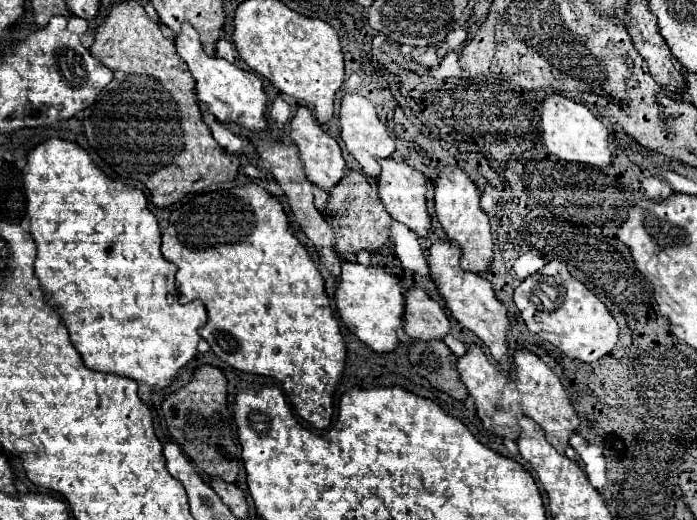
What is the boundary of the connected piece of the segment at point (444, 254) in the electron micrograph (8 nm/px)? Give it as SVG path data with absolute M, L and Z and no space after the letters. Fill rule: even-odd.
M434 239L434 243L428 249L428 269L430 269L430 279L436 283L438 293L446 301L446 307L450 309L452 317L462 323L466 329L476 333L480 341L490 349L492 357L502 365L502 369L510 369L508 365L508 355L506 355L506 329L508 329L508 317L506 317L506 307L496 299L492 285L488 279L482 275L476 275L472 271L460 269L460 249L458 243L454 241L442 241Z

